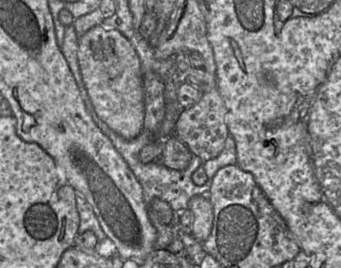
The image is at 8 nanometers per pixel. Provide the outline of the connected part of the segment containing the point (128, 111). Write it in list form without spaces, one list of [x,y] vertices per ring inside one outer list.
[[[97,25],[79,38],[78,62],[98,118],[124,139],[136,137],[144,121],[143,74],[139,56],[130,41],[116,29]]]

